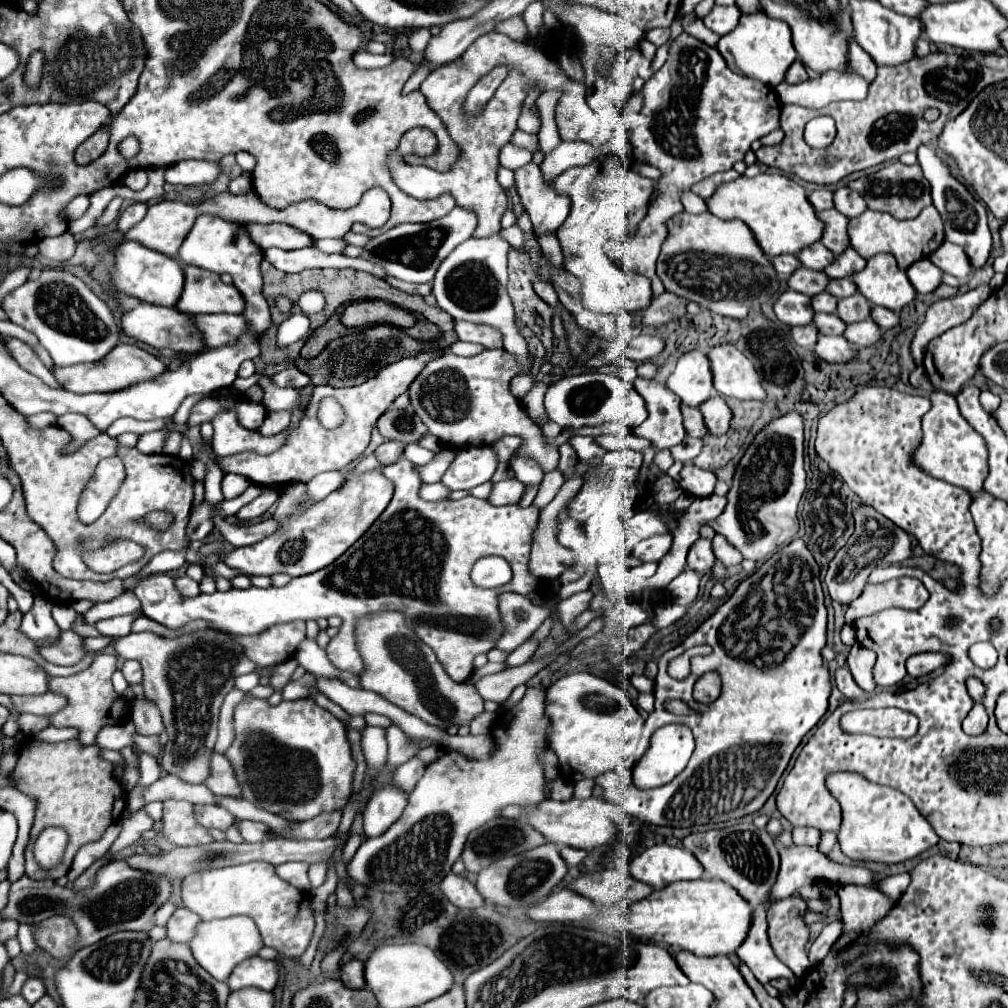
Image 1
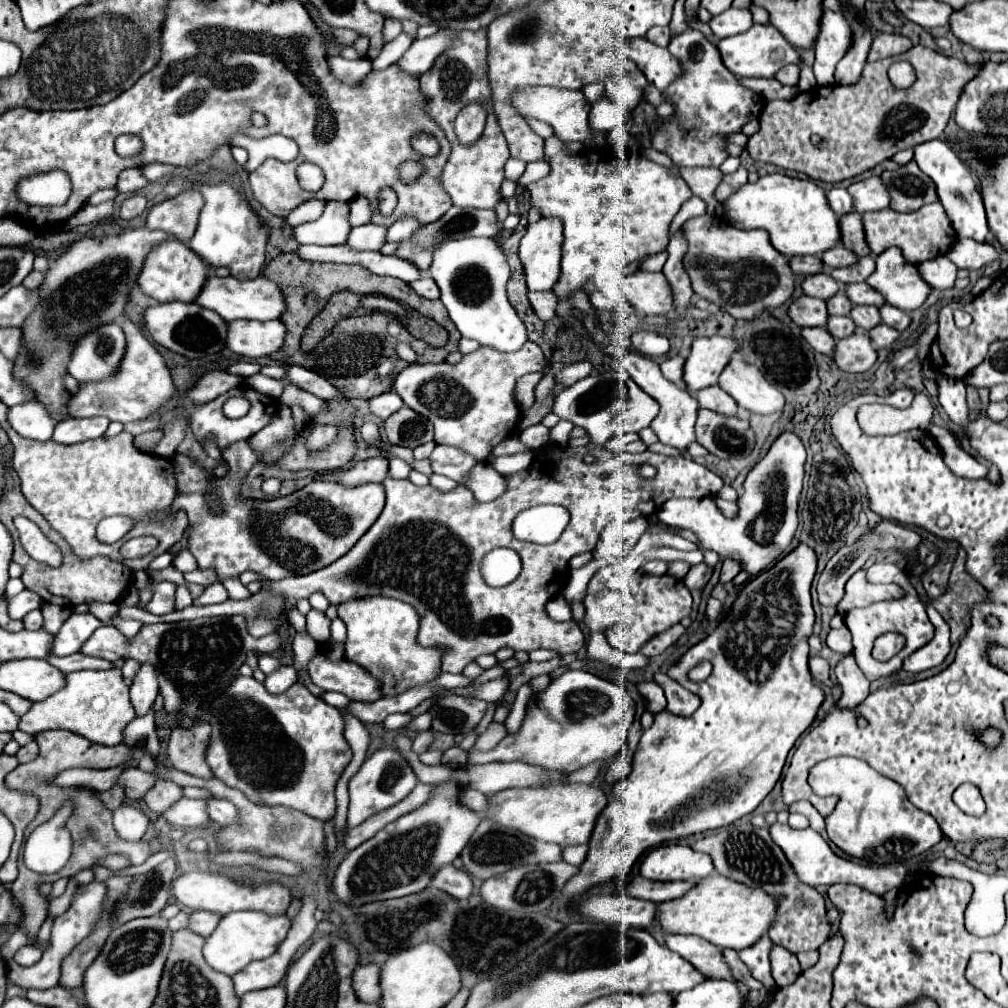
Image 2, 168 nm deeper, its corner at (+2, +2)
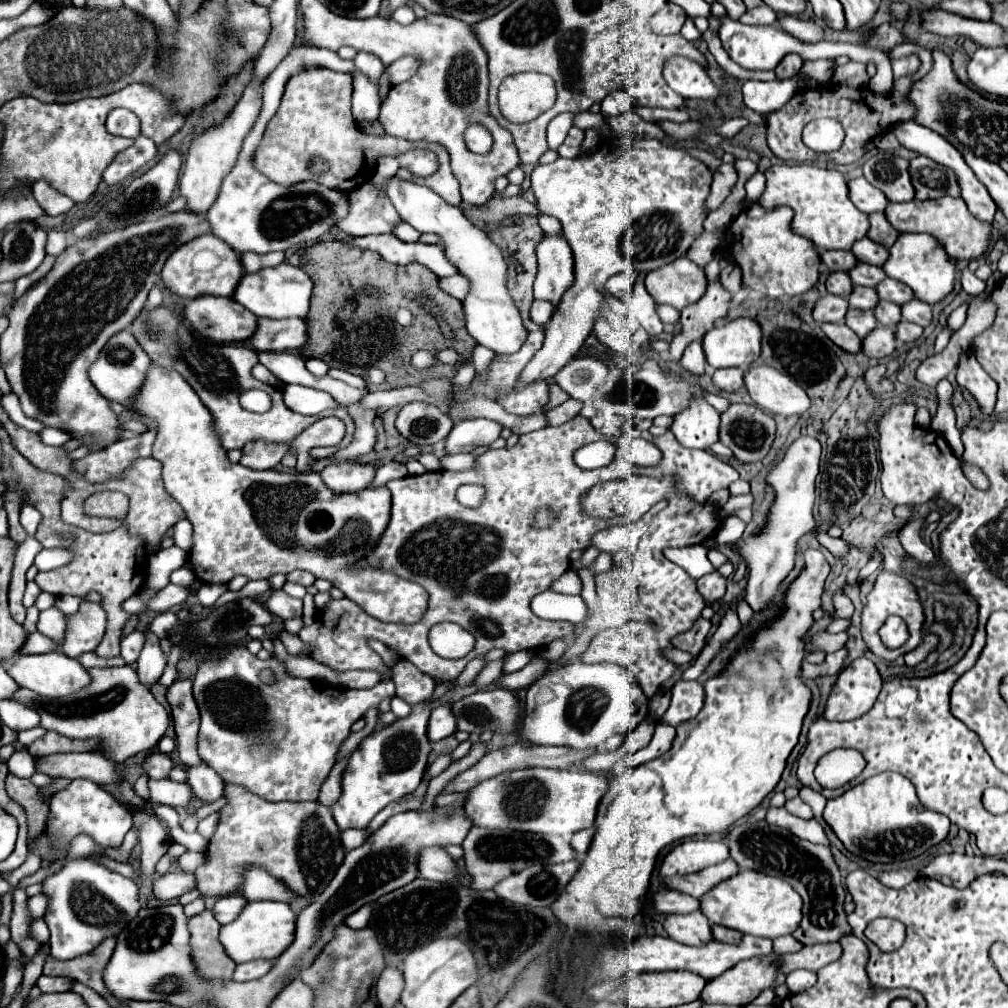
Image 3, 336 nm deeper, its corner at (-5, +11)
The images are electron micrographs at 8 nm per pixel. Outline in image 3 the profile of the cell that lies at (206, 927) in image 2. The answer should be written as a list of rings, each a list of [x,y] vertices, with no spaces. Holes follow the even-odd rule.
[[[227,895],[227,897],[221,897],[217,899],[217,903],[213,905],[213,915],[215,919],[221,923],[221,925],[227,925],[231,923],[239,913],[241,909],[245,907],[245,899],[243,897],[235,897],[235,895]]]

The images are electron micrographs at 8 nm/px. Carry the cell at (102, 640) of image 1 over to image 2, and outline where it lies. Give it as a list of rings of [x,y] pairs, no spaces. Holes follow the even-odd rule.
[[[72,614],[56,634],[50,654],[52,656],[76,654],[78,648],[82,648],[82,644],[88,640],[88,636],[92,636],[92,632],[100,626],[102,620],[94,618],[92,614]]]

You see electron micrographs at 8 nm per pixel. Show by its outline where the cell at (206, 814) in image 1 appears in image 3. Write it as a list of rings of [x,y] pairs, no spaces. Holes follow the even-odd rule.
[[[149,779],[149,791],[153,803],[161,803],[169,807],[187,807],[193,797],[189,783],[177,783],[171,779],[161,779],[161,781]]]

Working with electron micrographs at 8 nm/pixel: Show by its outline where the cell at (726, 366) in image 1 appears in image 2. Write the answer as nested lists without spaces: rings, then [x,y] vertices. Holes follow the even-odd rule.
[[[740,356],[732,358],[728,368],[720,374],[720,388],[728,392],[738,406],[750,410],[752,414],[780,414],[784,410],[784,396],[776,390],[764,374],[746,364]]]

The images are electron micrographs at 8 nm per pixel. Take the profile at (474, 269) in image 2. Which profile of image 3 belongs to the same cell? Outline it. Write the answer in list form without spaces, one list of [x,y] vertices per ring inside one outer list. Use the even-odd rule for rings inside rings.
[[[391,177],[387,183],[387,193],[391,193],[391,203],[403,221],[407,221],[419,233],[435,233],[441,237],[439,245],[443,245],[447,259],[465,279],[469,279],[471,289],[467,299],[463,299],[469,335],[477,343],[491,347],[495,353],[509,355],[519,351],[527,339],[527,329],[523,327],[519,309],[515,303],[511,303],[511,295],[507,295],[507,261],[503,259],[499,247],[491,243],[491,237],[481,227],[467,221],[459,207],[447,205],[429,187]]]

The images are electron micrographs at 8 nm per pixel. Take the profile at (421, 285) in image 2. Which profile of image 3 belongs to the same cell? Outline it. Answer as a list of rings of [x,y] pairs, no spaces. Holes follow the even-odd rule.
[[[453,275],[453,277],[441,277],[439,279],[439,287],[445,291],[445,293],[449,293],[449,295],[453,295],[453,297],[457,297],[459,301],[461,299],[465,299],[465,295],[467,295],[467,287],[469,287],[469,283],[467,283],[467,279],[465,277],[461,277],[461,275]]]

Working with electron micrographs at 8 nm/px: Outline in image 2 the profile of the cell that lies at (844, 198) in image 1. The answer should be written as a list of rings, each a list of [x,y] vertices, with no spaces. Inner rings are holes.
[[[872,174],[860,182],[850,184],[848,192],[856,200],[856,210],[860,214],[872,210],[884,210],[890,206],[890,194],[880,174]]]

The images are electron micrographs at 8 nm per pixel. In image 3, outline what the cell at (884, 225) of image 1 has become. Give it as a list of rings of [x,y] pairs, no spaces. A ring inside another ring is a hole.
[[[939,197],[939,199],[927,199],[927,201],[907,201],[907,203],[889,203],[887,205],[887,221],[895,227],[899,233],[927,233],[939,239],[943,247],[947,247],[947,253],[957,259],[977,259],[981,257],[989,247],[989,235],[991,235],[991,223],[979,223],[963,203],[961,197]]]

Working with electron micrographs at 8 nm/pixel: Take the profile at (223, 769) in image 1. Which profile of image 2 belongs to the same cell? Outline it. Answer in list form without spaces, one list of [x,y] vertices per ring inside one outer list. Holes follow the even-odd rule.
[[[196,720],[192,728],[174,726],[168,740],[170,764],[186,774],[198,778],[212,778],[208,764],[204,764],[204,744],[208,744],[208,722]]]

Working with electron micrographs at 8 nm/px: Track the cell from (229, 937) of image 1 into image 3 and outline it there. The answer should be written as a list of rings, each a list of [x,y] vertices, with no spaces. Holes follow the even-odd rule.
[[[249,901],[239,917],[221,927],[221,945],[235,963],[253,959],[275,959],[293,941],[297,915],[289,903],[281,901]]]

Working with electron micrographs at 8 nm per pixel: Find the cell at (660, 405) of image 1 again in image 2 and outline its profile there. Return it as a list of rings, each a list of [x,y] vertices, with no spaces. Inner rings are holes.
[[[626,352],[624,358],[622,358],[622,362],[624,362],[622,366],[624,366],[624,370],[628,370],[628,372],[632,374],[632,378],[644,388],[644,392],[652,394],[654,400],[660,404],[660,412],[658,412],[658,416],[652,420],[650,426],[652,426],[652,430],[656,432],[656,436],[658,436],[658,440],[660,440],[662,444],[674,446],[674,448],[680,450],[680,454],[684,454],[686,448],[688,448],[692,442],[696,442],[694,424],[696,424],[696,418],[698,418],[698,408],[700,408],[700,406],[698,406],[698,400],[692,398],[688,392],[682,392],[674,382],[666,380],[666,378],[662,376],[660,366],[658,366],[658,362],[656,362],[654,358],[642,356],[640,362],[638,362],[636,358],[638,358],[638,356],[634,356],[632,352]]]

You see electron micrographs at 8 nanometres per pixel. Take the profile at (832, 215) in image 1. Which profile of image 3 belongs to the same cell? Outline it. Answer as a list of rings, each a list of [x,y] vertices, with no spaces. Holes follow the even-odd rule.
[[[871,213],[871,215],[869,215],[869,223],[871,223],[871,227],[869,227],[869,231],[867,231],[867,237],[869,237],[871,241],[887,247],[887,249],[889,249],[889,247],[895,243],[895,239],[899,237],[899,233],[889,225],[889,221],[885,219],[883,213]]]

